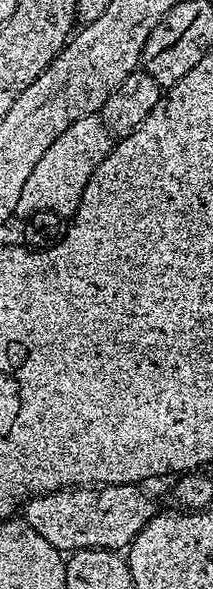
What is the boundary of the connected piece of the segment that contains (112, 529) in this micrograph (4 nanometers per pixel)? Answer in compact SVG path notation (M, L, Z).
M127 483L126 485L114 485L105 487L73 487L63 491L54 491L50 495L37 495L35 499L29 499L22 508L22 518L29 523L50 545L54 545L61 553L81 551L87 547L97 547L103 551L123 552L132 546L134 537L146 526L154 514L152 503L143 495L139 486Z

